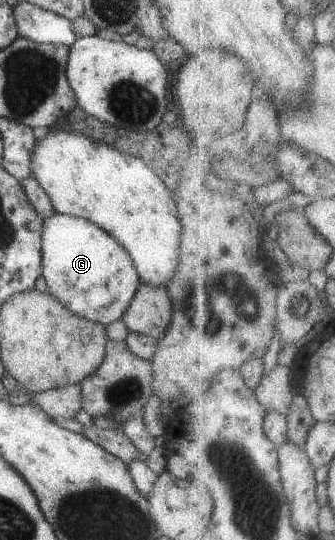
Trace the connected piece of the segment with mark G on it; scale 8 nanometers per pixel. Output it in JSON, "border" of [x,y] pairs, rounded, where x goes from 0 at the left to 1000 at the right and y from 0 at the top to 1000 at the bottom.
{"border":[[[161,394],[125,420],[125,513],[149,546],[227,583],[328,602],[361,593],[421,526],[400,485],[319,428],[239,402]]]}

